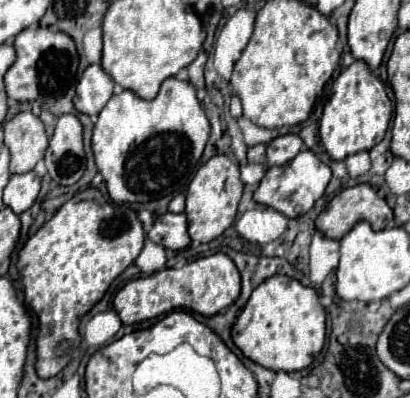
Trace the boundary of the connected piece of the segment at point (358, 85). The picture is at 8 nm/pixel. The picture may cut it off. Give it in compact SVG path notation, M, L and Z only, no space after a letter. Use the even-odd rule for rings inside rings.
M354 61L342 69L332 83L332 97L324 107L320 121L320 139L334 161L344 161L358 151L370 151L382 141L392 119L392 103L378 77L374 77L364 61Z

